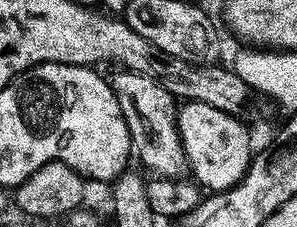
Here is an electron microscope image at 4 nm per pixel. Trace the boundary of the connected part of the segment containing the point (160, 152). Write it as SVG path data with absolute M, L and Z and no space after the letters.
M124 76L110 77L109 85L115 94L115 100L119 104L119 110L125 118L125 126L129 130L133 141L134 151L139 152L139 160L147 168L152 168L152 173L158 174L163 178L179 178L184 175L187 168L187 155L183 152L183 143L179 137L179 128L175 124L177 100L169 94L163 86L153 82L151 78L144 76Z

